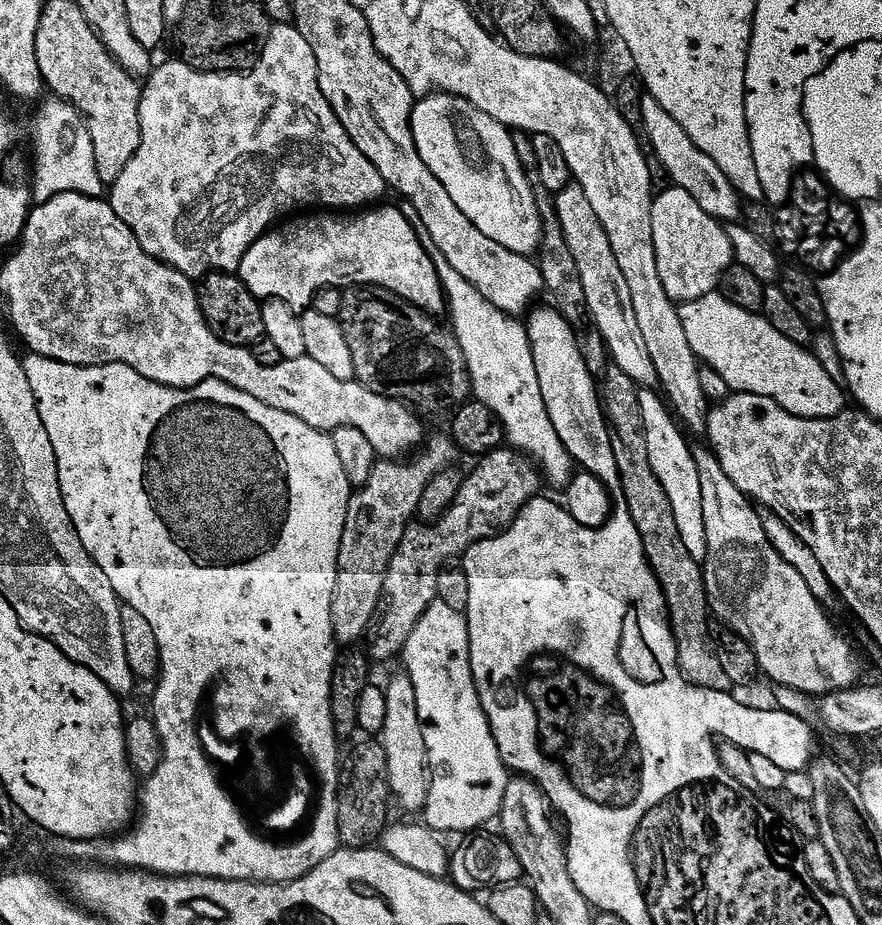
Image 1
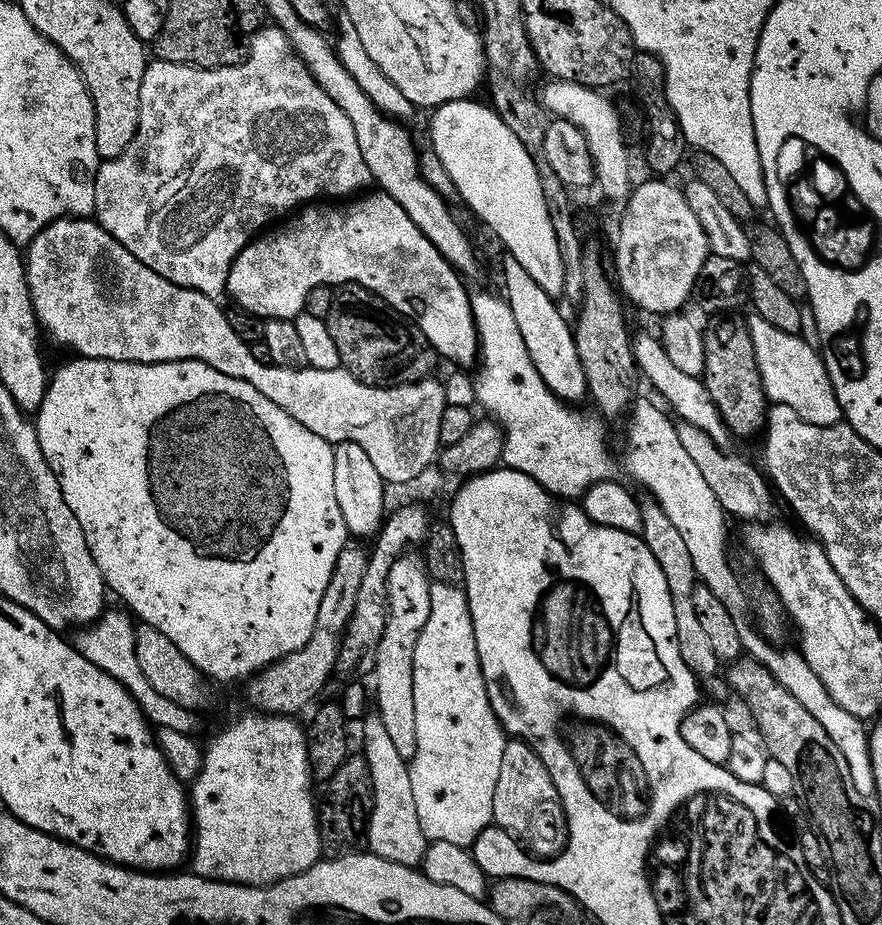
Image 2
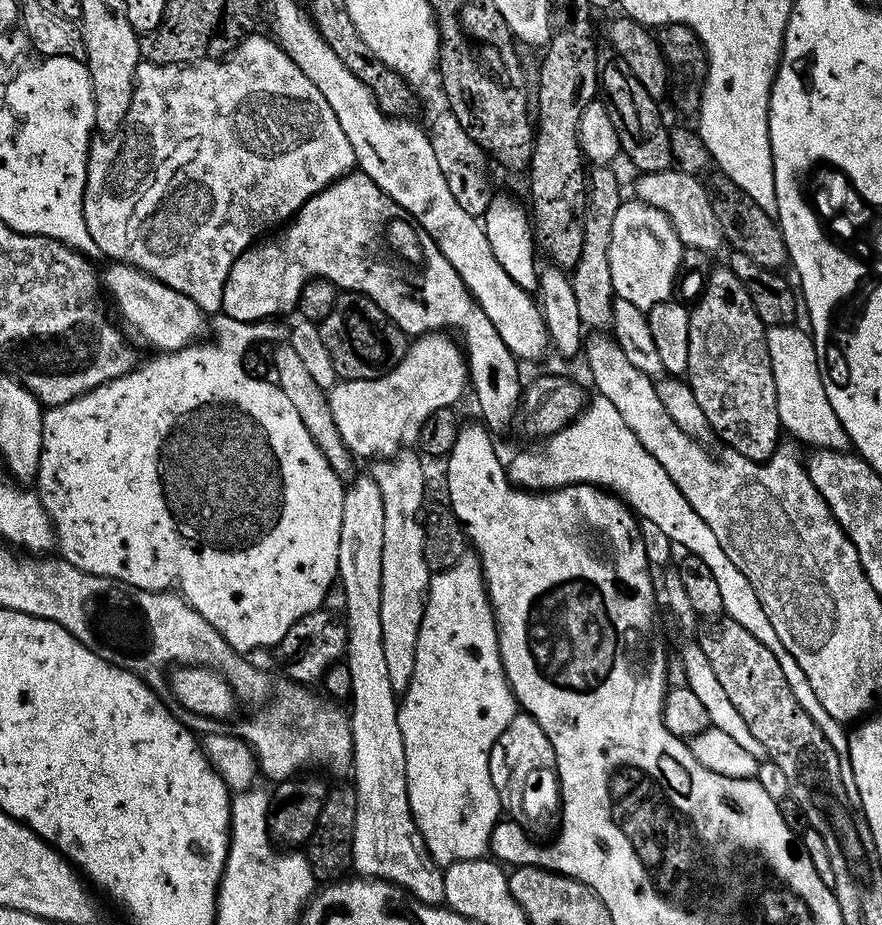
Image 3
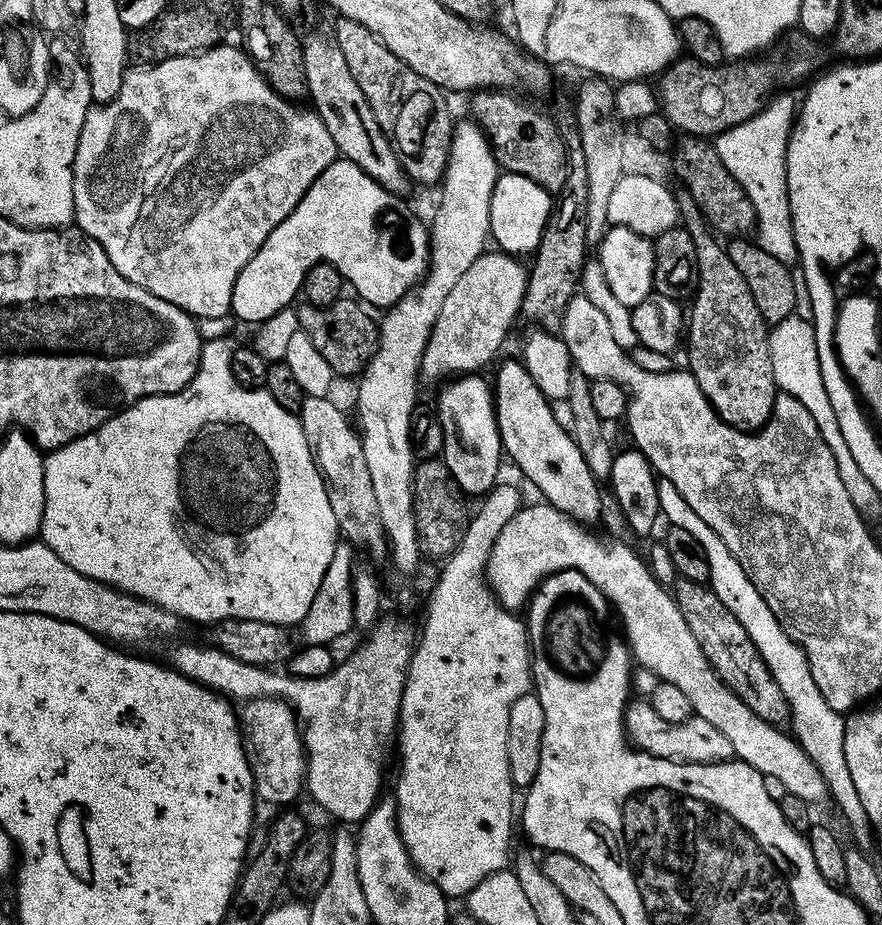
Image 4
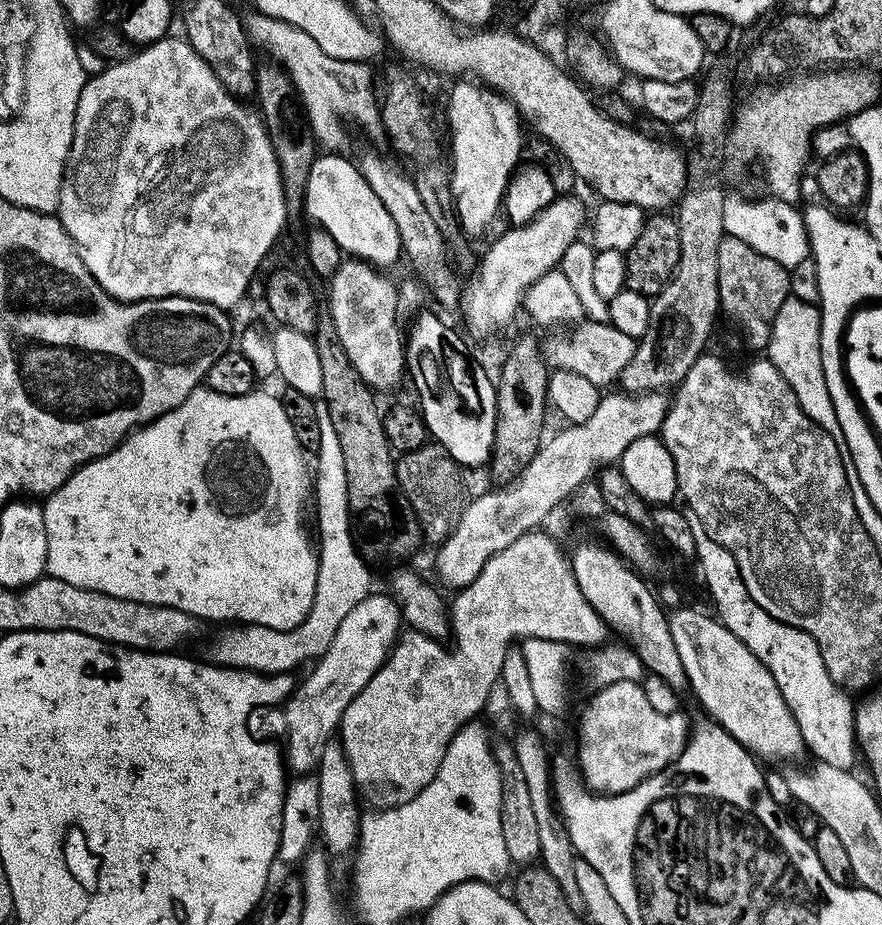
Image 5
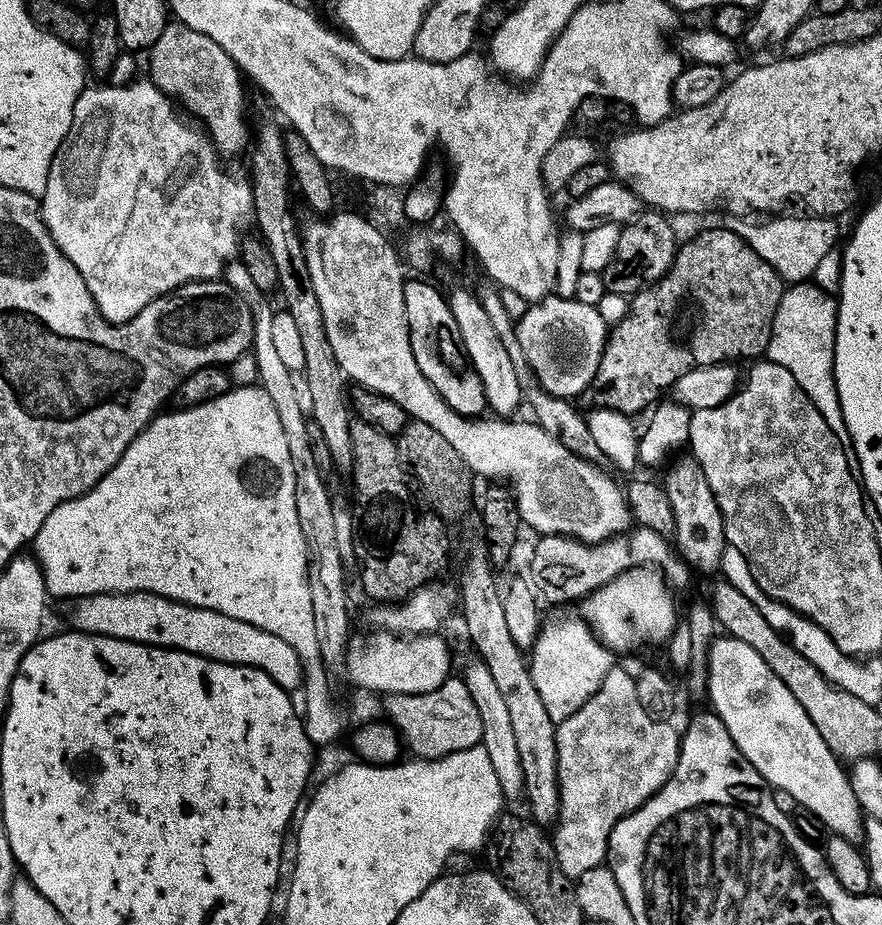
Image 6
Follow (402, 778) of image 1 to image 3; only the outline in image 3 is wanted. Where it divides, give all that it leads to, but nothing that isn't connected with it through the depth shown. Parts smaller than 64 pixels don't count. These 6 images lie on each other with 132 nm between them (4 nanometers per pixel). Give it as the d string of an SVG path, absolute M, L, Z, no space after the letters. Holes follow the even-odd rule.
M404 450L391 458L380 458L370 468L382 494L382 651L385 653L390 684L397 694L407 692L417 656L418 630L427 604L431 572L426 566L425 527L419 516L424 504L424 468L415 451Z

